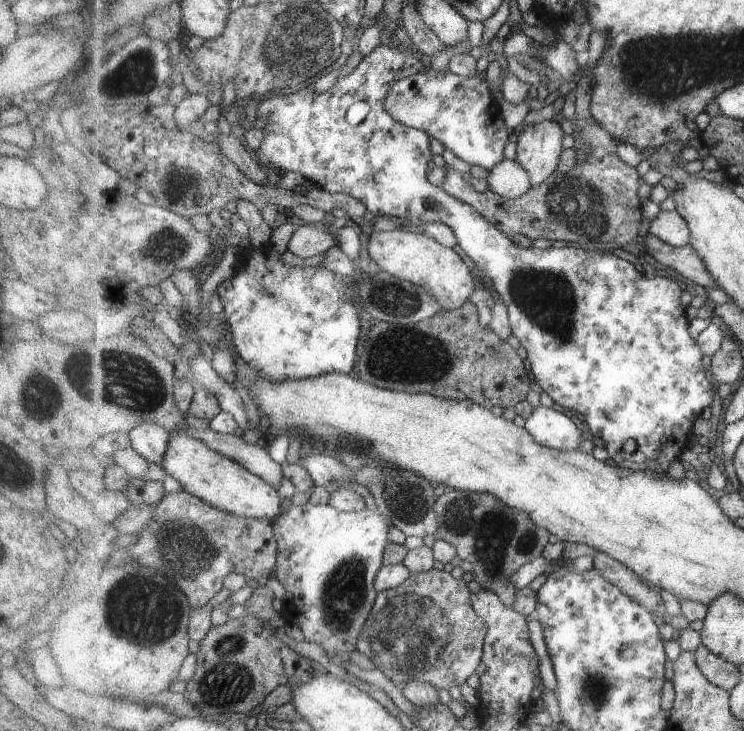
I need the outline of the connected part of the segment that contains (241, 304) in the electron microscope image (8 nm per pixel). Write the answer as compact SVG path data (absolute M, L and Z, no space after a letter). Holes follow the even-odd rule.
M272 244L265 245L264 247L260 247L259 249L255 246L251 246L248 249L244 250L243 252L240 252L240 260L238 260L237 254L237 262L234 271L237 272L237 274L235 274L235 278L231 276L229 279L223 281L219 286L217 286L217 289L219 290L219 296L223 298L223 304L225 304L223 319L227 321L230 332L232 333L232 343L236 348L236 352L241 356L241 358L244 360L245 363L249 363L249 366L257 368L257 372L259 372L261 376L267 376L267 378L273 379L273 382L283 382L286 378L323 378L325 374L337 374L337 372L339 372L339 374L351 374L351 372L353 372L353 368L356 368L357 362L357 344L359 344L361 332L363 328L365 328L365 324L363 324L363 313L360 311L359 304L357 304L357 302L355 301L354 293L352 293L350 279L347 279L338 273L331 272L331 270L327 270L325 266L323 267L321 267L320 265L317 265L315 267L289 266L289 264L287 264L287 262L283 260L283 254L281 254L281 252L277 252L276 247L273 246ZM239 263L242 263L243 266L241 266L239 270L236 270L236 266Z

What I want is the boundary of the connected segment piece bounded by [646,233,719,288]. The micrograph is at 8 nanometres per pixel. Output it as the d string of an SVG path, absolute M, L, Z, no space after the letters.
M648 233L646 241L649 256L673 270L681 276L691 280L693 284L698 284L705 288L719 288L717 280L713 278L711 272L707 272L701 256L689 244L683 247L675 247L659 240L657 236Z

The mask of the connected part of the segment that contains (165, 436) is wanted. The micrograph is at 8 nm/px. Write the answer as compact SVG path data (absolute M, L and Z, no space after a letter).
M145 422L130 432L132 447L135 452L144 456L151 464L162 467L171 435L163 426L151 424L151 422Z

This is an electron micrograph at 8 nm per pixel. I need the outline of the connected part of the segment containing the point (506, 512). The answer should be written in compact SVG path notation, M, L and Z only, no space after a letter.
M449 488L446 489L443 496L437 497L434 509L439 519L439 534L441 534L441 539L446 540L455 547L460 559L466 560L473 565L474 580L483 589L494 592L501 598L501 602L507 608L513 609L517 594L517 588L511 582L513 574L517 574L525 564L529 564L532 560L539 558L543 554L543 550L549 544L551 534L547 530L539 528L539 525L533 522L533 519L527 512L507 506L497 496L489 493L459 489L453 490L453 488Z

